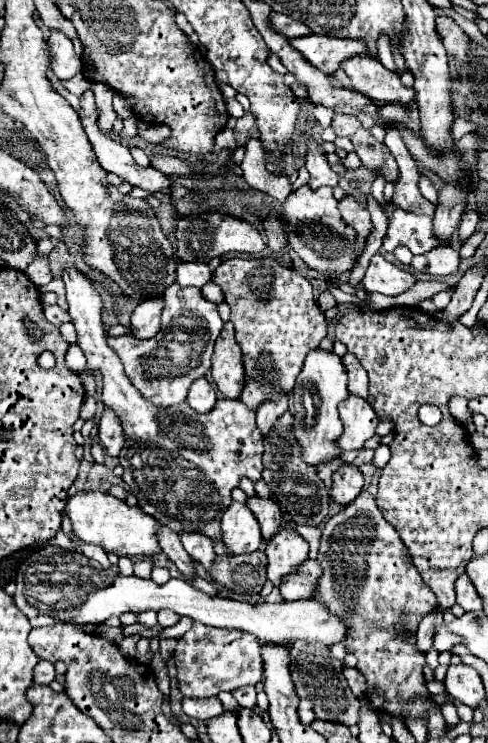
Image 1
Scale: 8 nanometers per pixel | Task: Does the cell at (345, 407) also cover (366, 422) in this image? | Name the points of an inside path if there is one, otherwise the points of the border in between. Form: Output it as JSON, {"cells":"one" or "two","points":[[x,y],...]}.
{"cells":"one","points":[[351,422]]}

